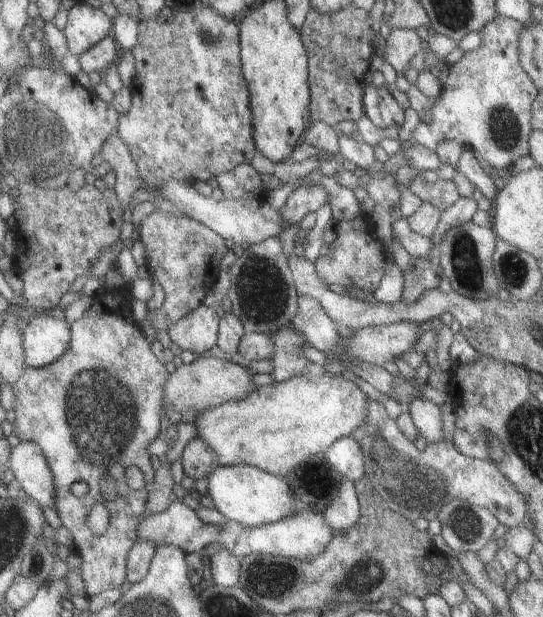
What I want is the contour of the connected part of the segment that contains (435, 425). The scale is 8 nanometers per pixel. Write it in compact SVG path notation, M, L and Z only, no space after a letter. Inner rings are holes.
M416 396L407 408L416 429L428 444L444 440L442 411L437 403Z

